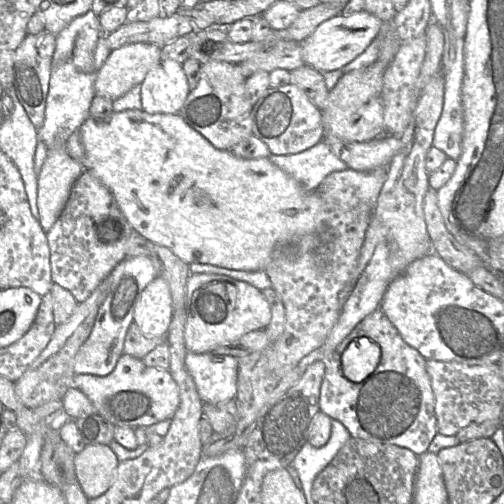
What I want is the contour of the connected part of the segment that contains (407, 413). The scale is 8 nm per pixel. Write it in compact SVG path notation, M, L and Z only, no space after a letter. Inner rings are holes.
M381 309L368 315L350 332L339 346L325 359L325 374L320 389L320 411L331 419L341 422L351 437L360 438L378 444L393 444L411 450L420 456L437 434L435 399L430 378L426 371L426 359L414 348L404 342L397 329ZM360 337L369 338L378 345L381 352L380 361L365 380L354 383L343 374L342 355L351 342Z

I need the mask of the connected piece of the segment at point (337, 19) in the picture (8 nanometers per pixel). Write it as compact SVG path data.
M365 10L352 15L336 15L321 23L300 43L303 61L305 65L320 72L343 69L377 39L384 24L382 20Z

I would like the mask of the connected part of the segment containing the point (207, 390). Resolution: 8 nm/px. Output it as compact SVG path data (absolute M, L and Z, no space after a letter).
M187 352L185 364L203 403L215 404L236 398L237 357Z

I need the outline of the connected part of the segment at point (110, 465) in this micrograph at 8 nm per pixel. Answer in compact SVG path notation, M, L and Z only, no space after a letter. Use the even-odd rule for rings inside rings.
M86 445L74 458L75 473L85 496L90 500L104 494L111 486L119 464L109 445Z

